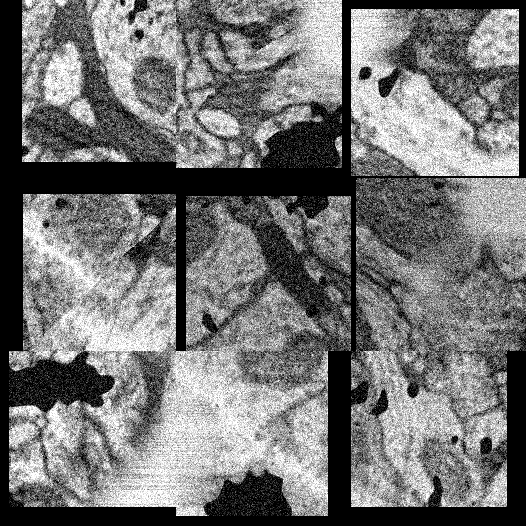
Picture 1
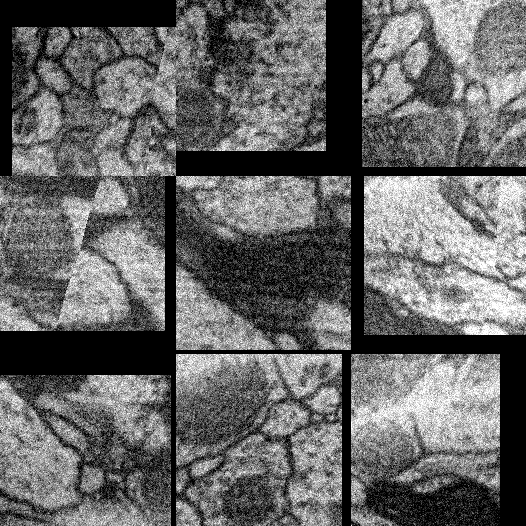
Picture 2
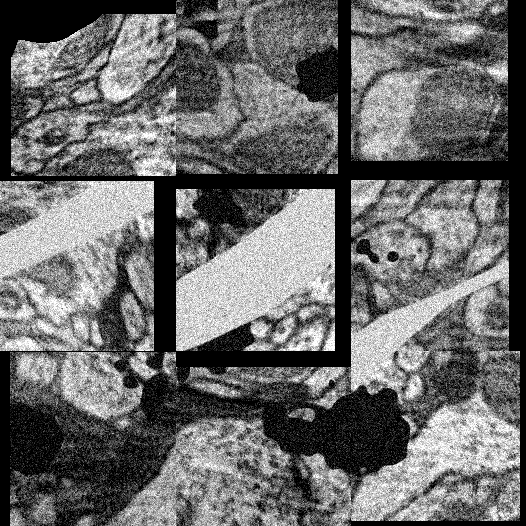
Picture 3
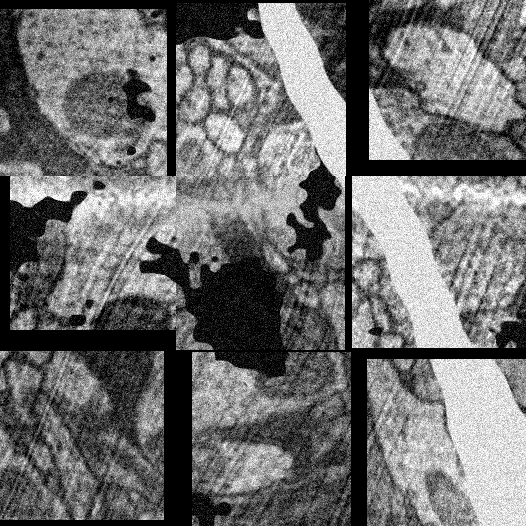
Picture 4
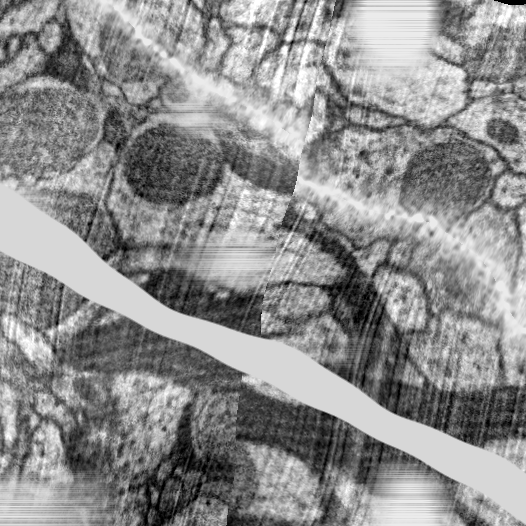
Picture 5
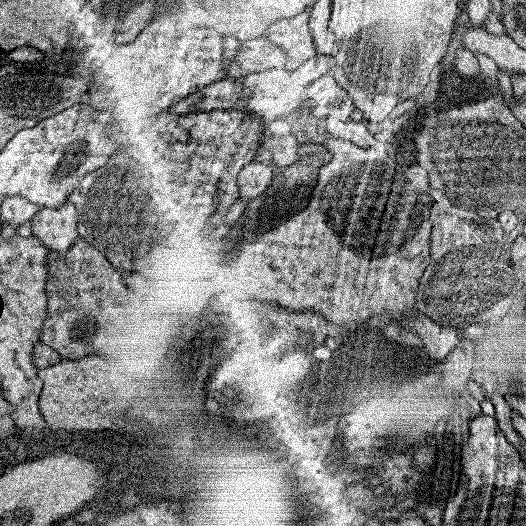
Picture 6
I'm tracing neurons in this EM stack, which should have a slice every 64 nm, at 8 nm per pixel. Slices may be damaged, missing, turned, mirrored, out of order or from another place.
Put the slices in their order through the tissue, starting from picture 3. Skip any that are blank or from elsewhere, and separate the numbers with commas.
3, 2, 5, 6, 4, 1

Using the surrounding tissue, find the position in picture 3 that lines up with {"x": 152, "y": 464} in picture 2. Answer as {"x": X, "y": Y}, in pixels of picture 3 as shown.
{"x": 20, "y": 91}

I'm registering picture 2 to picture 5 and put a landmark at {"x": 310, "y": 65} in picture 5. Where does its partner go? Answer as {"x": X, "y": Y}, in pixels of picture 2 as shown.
{"x": 139, "y": 81}

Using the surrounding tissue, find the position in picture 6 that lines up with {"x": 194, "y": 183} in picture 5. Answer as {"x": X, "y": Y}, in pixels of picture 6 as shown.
{"x": 347, "y": 231}

